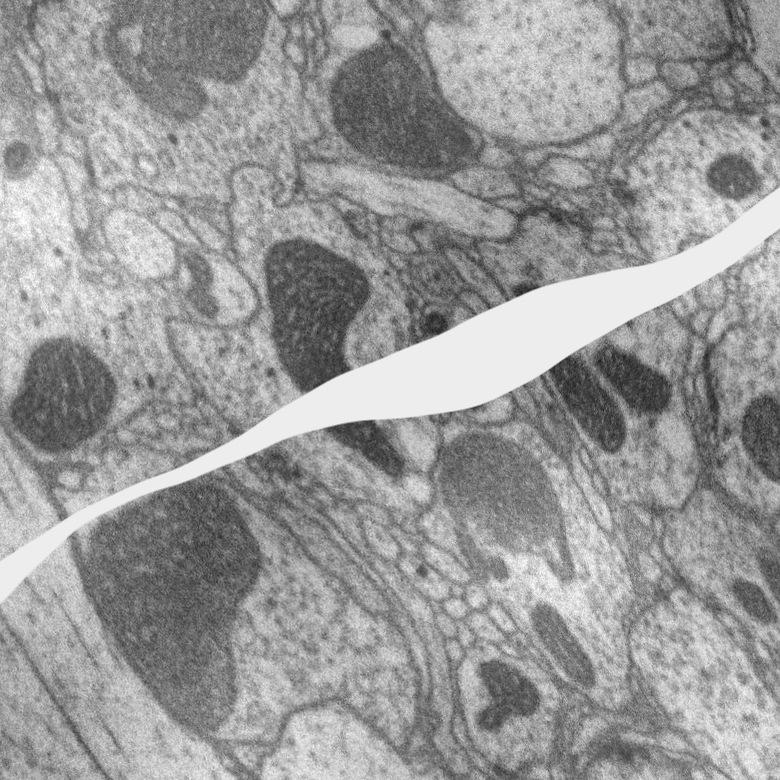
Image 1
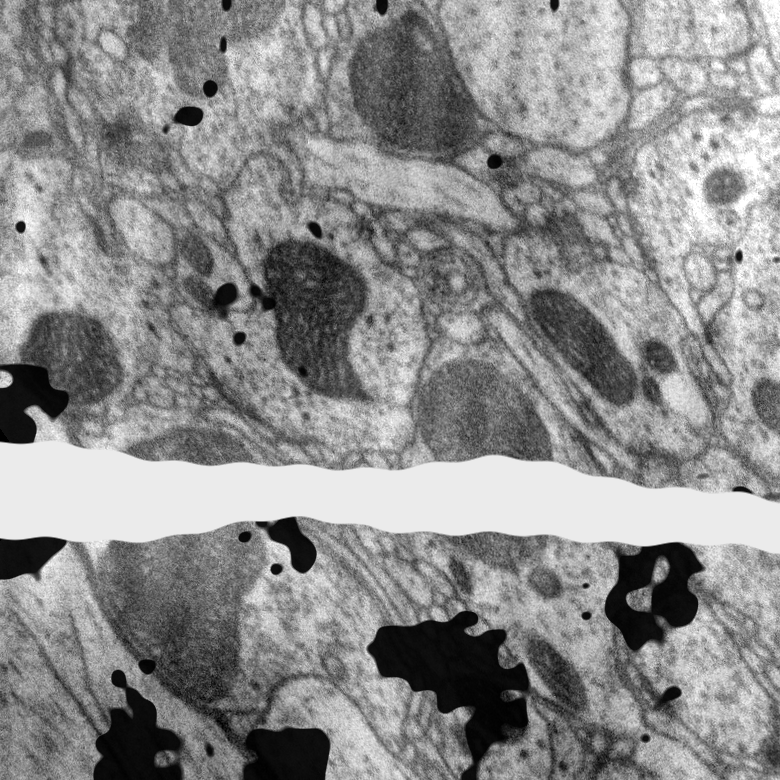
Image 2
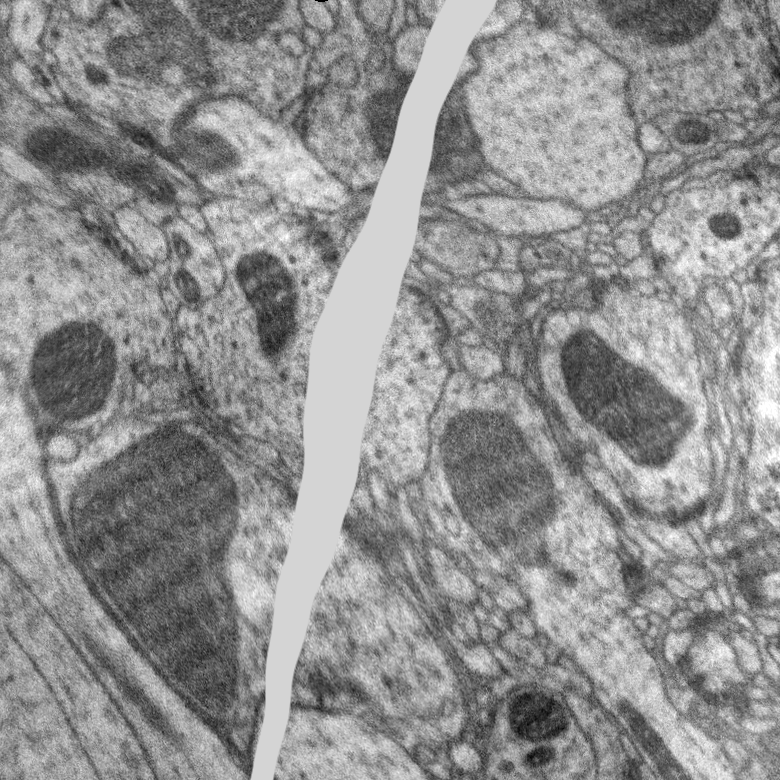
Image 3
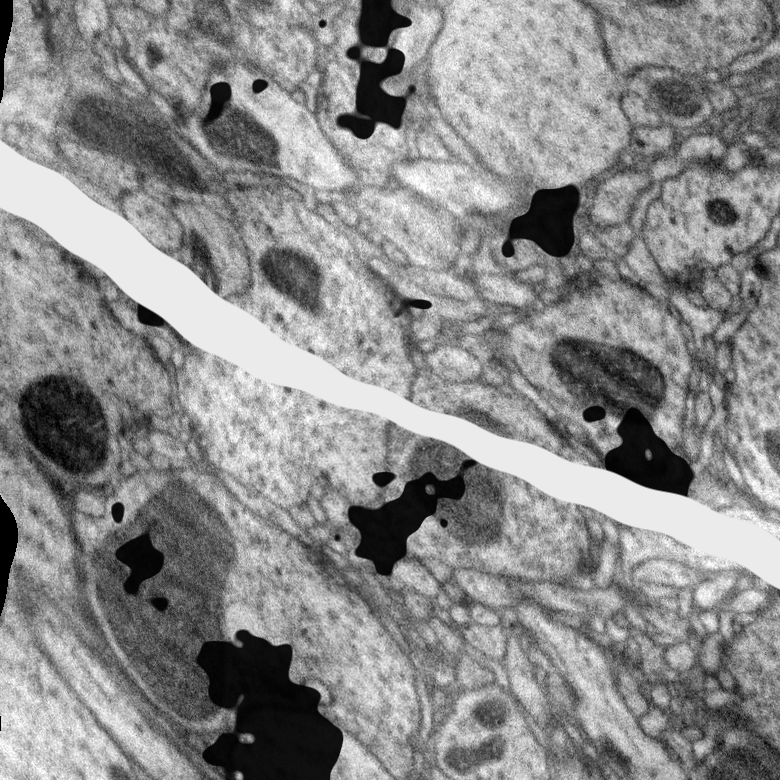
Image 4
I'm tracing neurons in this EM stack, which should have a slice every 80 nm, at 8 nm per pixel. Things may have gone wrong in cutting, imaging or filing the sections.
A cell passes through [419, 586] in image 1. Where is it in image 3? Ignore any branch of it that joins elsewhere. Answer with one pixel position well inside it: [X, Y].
[442, 569]

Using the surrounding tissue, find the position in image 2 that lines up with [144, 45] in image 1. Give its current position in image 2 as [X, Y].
[159, 30]

